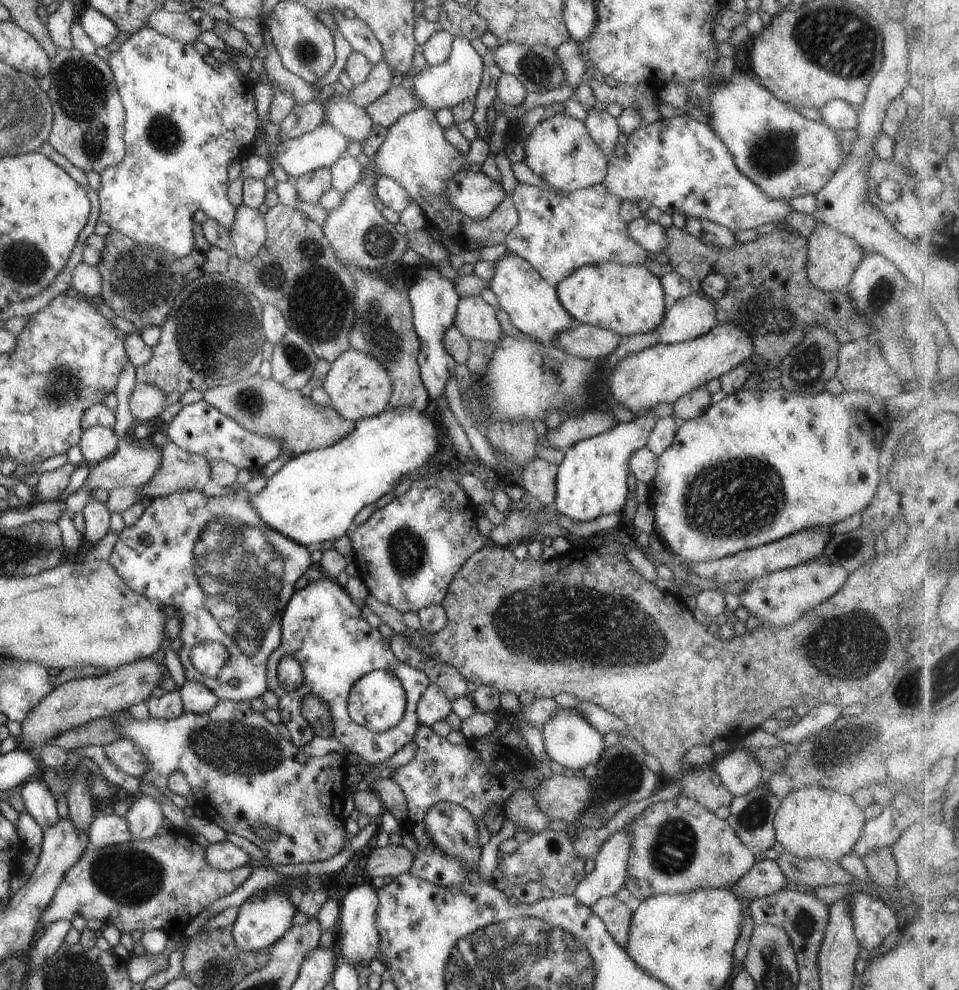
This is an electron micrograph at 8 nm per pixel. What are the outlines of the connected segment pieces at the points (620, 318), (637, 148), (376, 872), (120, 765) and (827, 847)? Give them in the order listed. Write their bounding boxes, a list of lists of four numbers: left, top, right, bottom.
[[555,264,667,337],[603,114,794,233],[365,843,415,880],[103,738,147,778],[773,785,867,862]]

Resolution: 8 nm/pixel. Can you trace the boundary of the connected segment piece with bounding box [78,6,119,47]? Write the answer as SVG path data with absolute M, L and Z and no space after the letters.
M90 6L78 18L78 22L98 47L105 47L115 42L119 33L117 25L110 18Z

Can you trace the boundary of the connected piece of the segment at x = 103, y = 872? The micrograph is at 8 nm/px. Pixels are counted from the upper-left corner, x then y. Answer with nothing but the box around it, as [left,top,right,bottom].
[35,830,253,937]

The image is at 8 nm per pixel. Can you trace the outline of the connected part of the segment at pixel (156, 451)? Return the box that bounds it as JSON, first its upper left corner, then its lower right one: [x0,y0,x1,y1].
[87,438,162,490]

